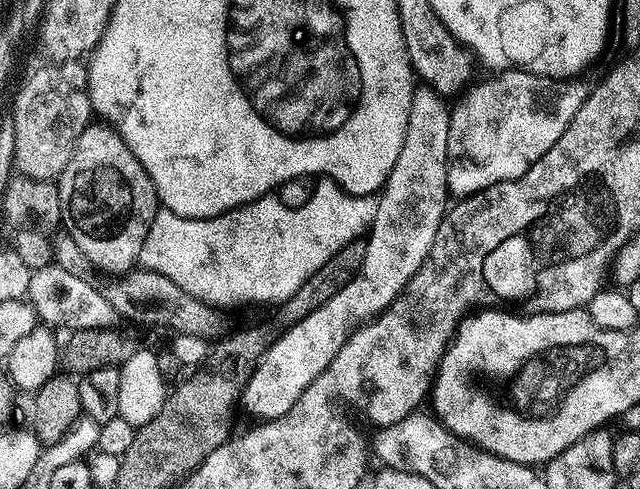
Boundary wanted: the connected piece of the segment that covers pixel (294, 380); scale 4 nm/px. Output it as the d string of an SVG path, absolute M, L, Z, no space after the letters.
M428 85L419 86L415 90L412 109L408 113L408 129L404 133L404 145L400 145L400 157L396 157L396 165L392 165L392 173L388 173L386 183L377 196L376 217L364 239L366 256L363 263L335 296L329 297L328 301L324 301L315 311L309 312L299 323L287 326L282 331L283 335L269 344L241 394L241 406L246 406L247 413L255 415L255 420L269 421L288 413L312 381L328 369L332 357L340 353L351 333L358 330L362 324L369 323L371 319L381 315L394 302L394 298L406 288L408 281L420 269L420 265L424 265L432 249L432 241L436 241L436 229L440 229L440 221L448 210L446 168L451 110L448 105L446 109L445 103L447 102L443 96L431 90Z

